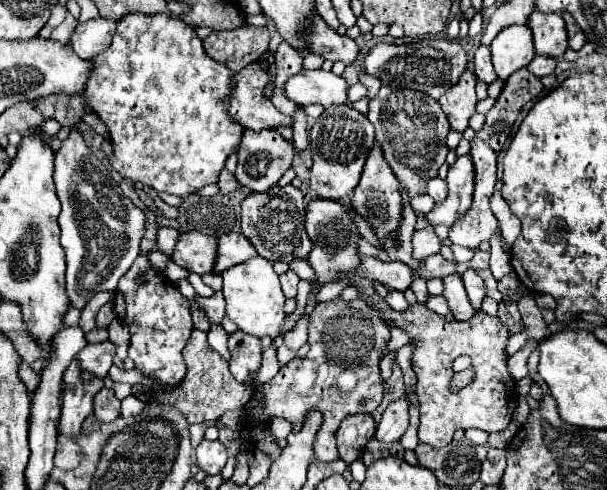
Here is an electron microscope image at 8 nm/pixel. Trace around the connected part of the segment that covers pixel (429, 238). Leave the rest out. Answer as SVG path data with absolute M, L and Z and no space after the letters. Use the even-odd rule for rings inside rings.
M427 225L421 231L413 233L413 259L423 261L431 255L437 255L441 251L441 239L435 235L433 225Z

